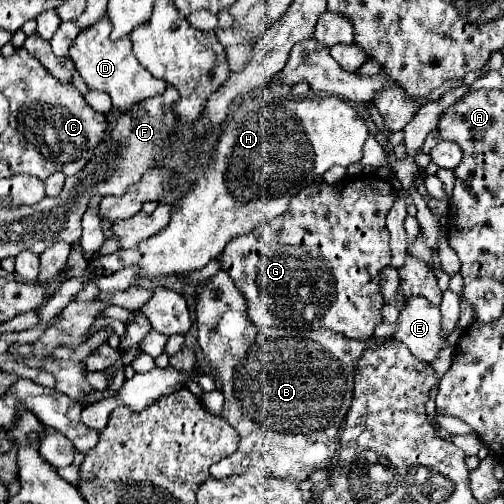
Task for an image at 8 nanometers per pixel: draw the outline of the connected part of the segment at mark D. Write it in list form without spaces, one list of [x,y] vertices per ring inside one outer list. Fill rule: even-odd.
[[[103,16],[99,22],[85,28],[85,32],[81,32],[75,38],[73,46],[69,48],[69,58],[73,58],[73,62],[77,64],[79,74],[85,80],[85,84],[91,90],[107,92],[113,100],[113,108],[117,110],[123,110],[135,102],[143,102],[145,98],[163,94],[167,88],[167,82],[161,78],[155,78],[147,68],[141,66],[141,62],[133,54],[133,44],[129,36],[123,36],[113,42],[109,38],[109,32],[111,32],[109,18]]]

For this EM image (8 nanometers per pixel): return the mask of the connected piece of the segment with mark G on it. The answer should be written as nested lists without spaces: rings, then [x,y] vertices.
[[[353,176],[353,178],[343,178],[339,184],[325,184],[325,182],[311,182],[307,188],[303,188],[301,192],[297,192],[291,202],[287,212],[283,212],[281,216],[277,216],[275,220],[261,224],[259,228],[251,230],[249,234],[243,234],[239,238],[233,238],[223,254],[221,254],[221,262],[223,262],[223,270],[233,278],[235,286],[239,288],[239,292],[245,296],[247,300],[247,314],[251,318],[251,322],[255,322],[259,328],[297,328],[297,330],[313,330],[313,328],[329,328],[333,332],[339,332],[347,338],[359,338],[359,340],[367,340],[373,336],[375,326],[381,322],[381,308],[383,308],[383,296],[379,292],[379,272],[391,262],[391,250],[389,250],[389,232],[385,228],[385,214],[389,212],[389,208],[395,202],[395,190],[391,188],[389,180],[381,178],[381,176]]]

